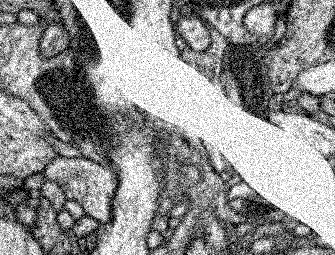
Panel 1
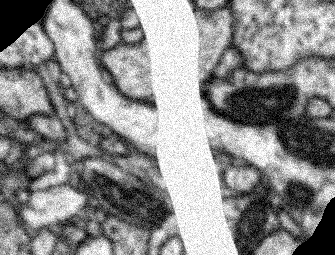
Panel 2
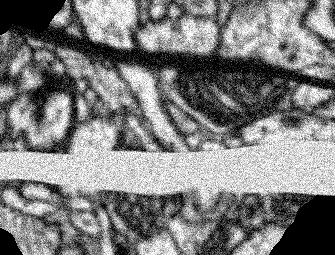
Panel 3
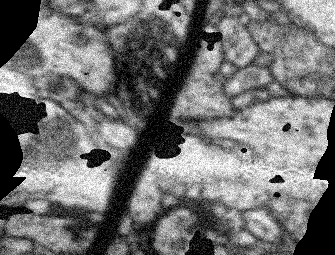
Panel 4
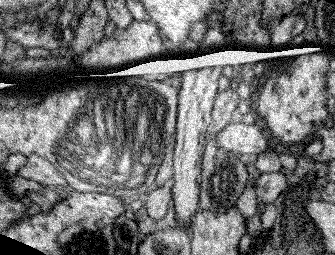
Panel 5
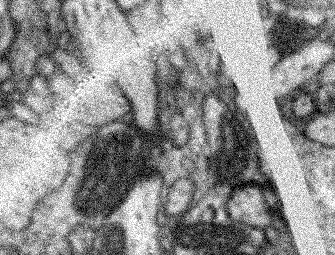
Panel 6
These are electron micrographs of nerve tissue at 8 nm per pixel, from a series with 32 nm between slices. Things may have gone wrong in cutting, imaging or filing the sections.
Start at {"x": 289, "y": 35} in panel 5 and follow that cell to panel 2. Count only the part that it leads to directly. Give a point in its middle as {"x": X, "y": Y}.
{"x": 54, "y": 126}

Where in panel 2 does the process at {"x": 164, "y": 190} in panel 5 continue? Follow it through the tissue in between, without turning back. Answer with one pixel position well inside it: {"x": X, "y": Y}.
{"x": 241, "y": 179}

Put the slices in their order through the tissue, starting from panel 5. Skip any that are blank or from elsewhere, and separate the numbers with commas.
5, 4, 3, 6, 1, 2

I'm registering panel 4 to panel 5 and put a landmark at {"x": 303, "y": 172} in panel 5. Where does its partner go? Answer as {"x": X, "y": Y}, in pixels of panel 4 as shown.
{"x": 118, "y": 254}

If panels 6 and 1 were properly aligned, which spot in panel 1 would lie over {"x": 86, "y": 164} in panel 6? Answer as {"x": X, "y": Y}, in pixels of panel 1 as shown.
{"x": 55, "y": 119}

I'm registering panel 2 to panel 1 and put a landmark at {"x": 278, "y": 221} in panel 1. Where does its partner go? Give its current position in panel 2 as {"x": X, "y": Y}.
{"x": 11, "y": 176}

